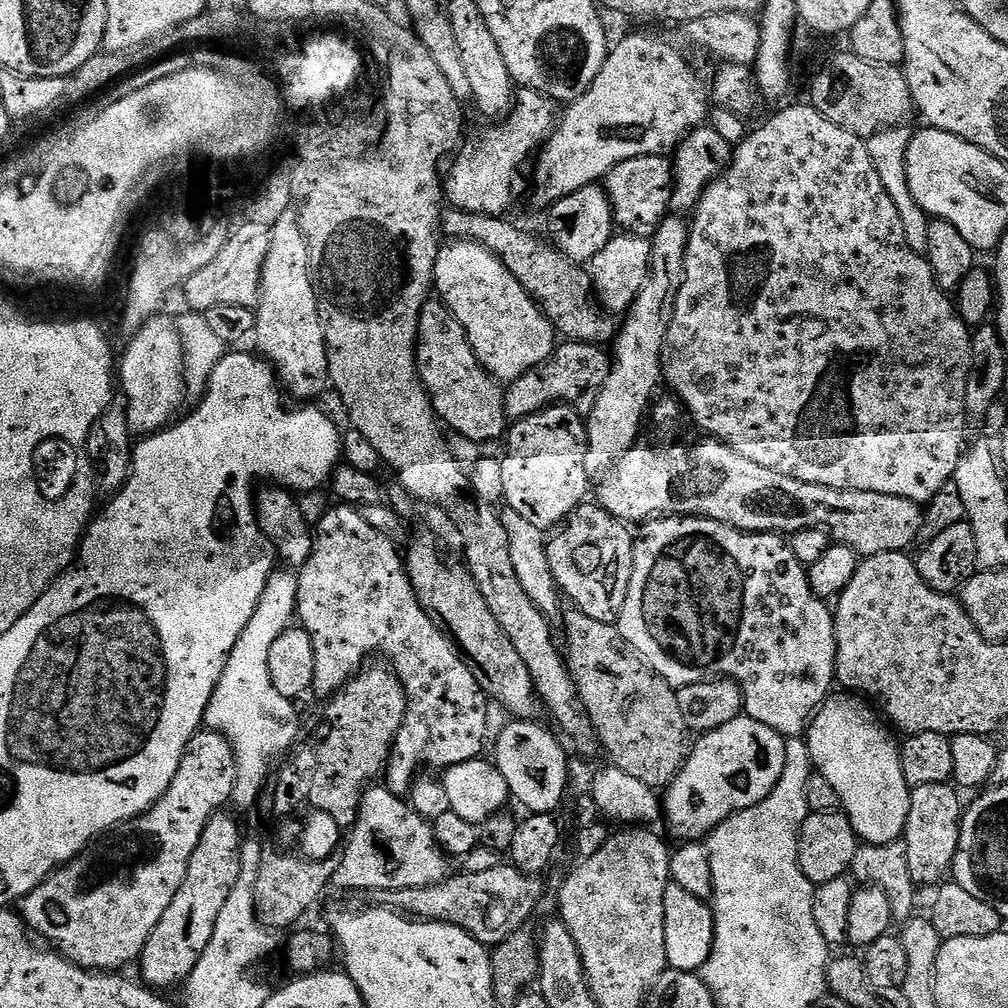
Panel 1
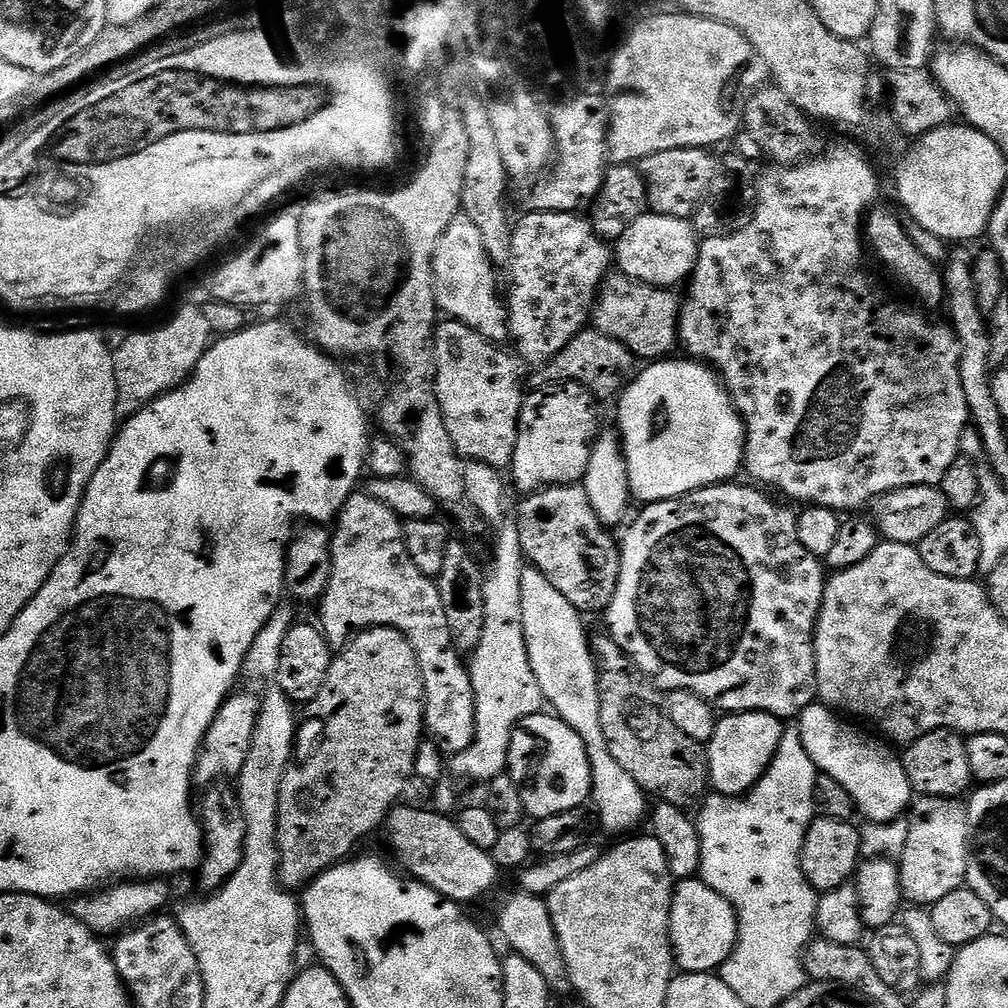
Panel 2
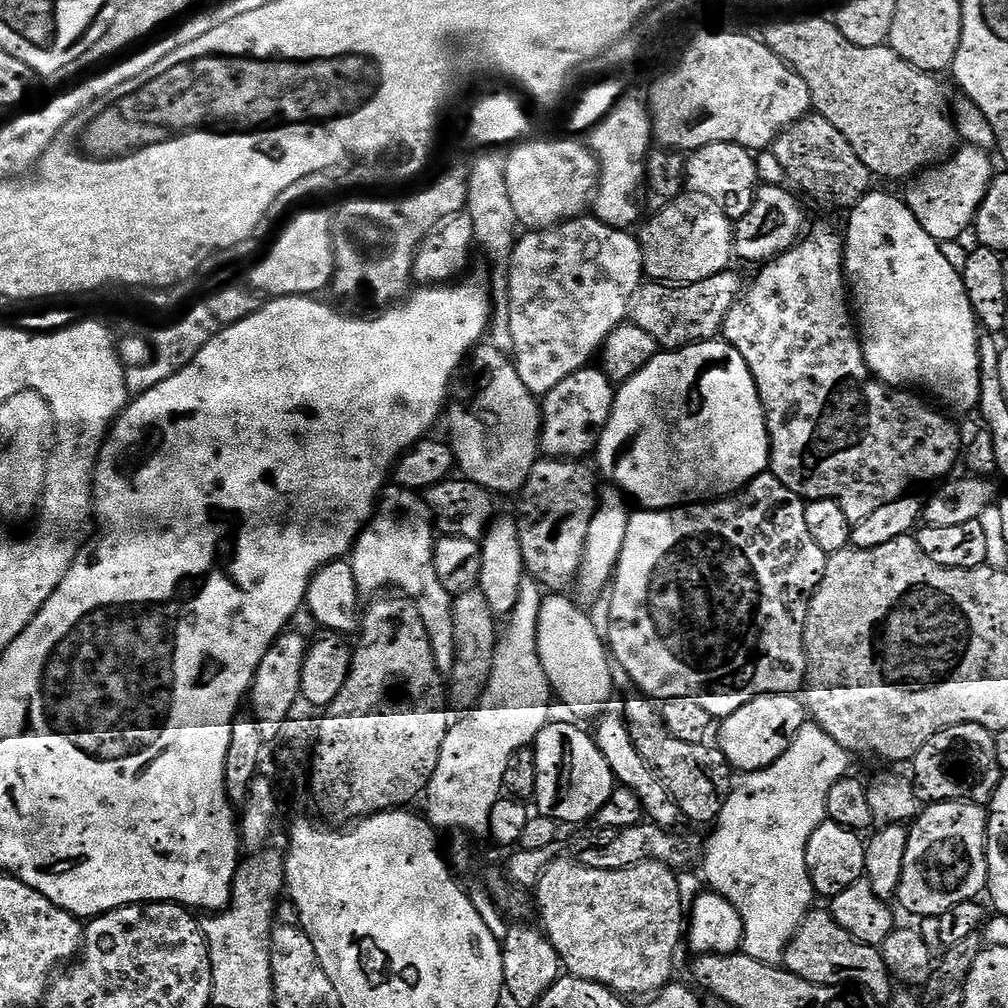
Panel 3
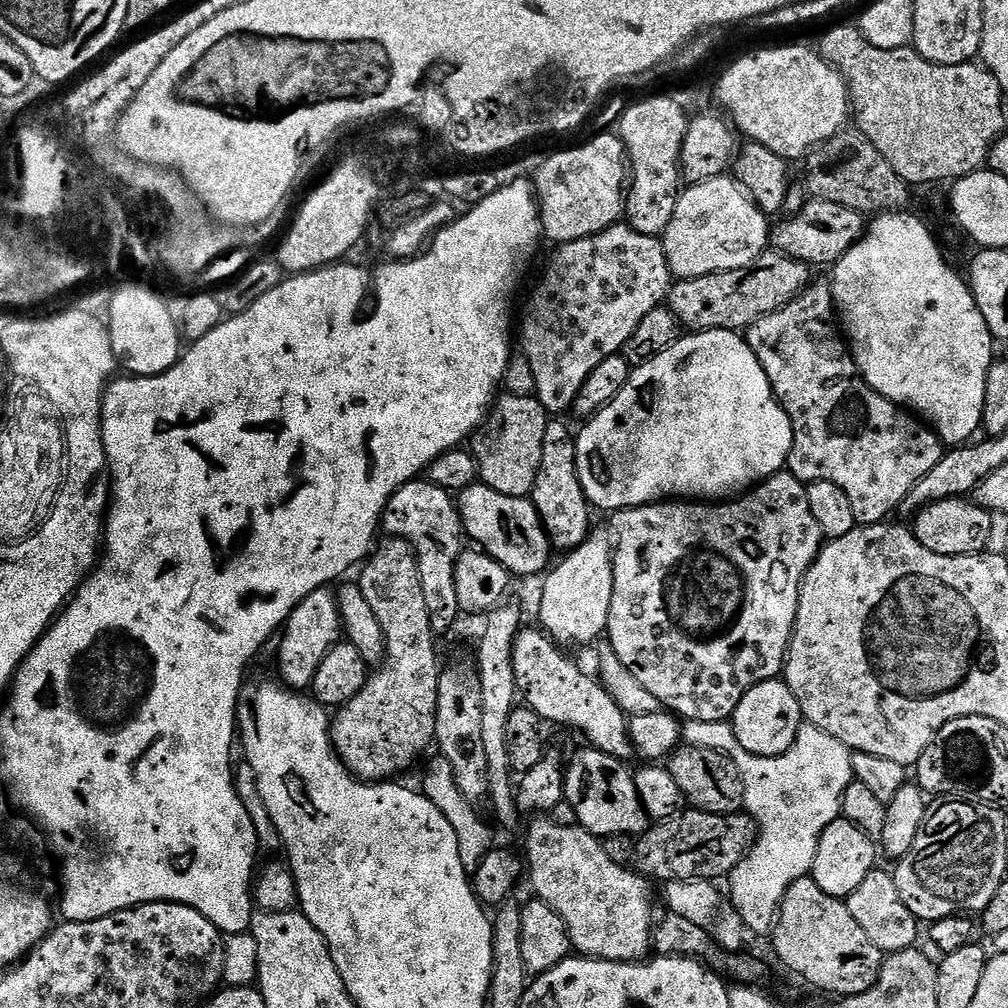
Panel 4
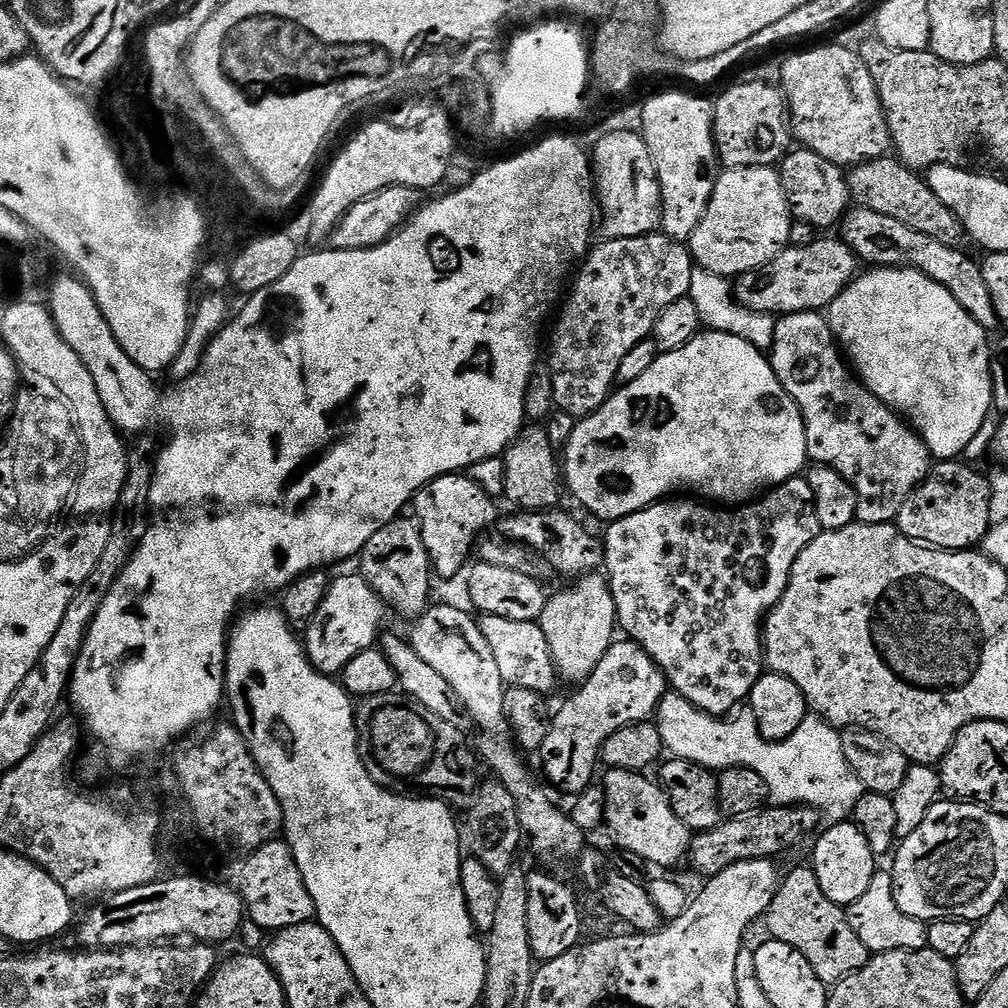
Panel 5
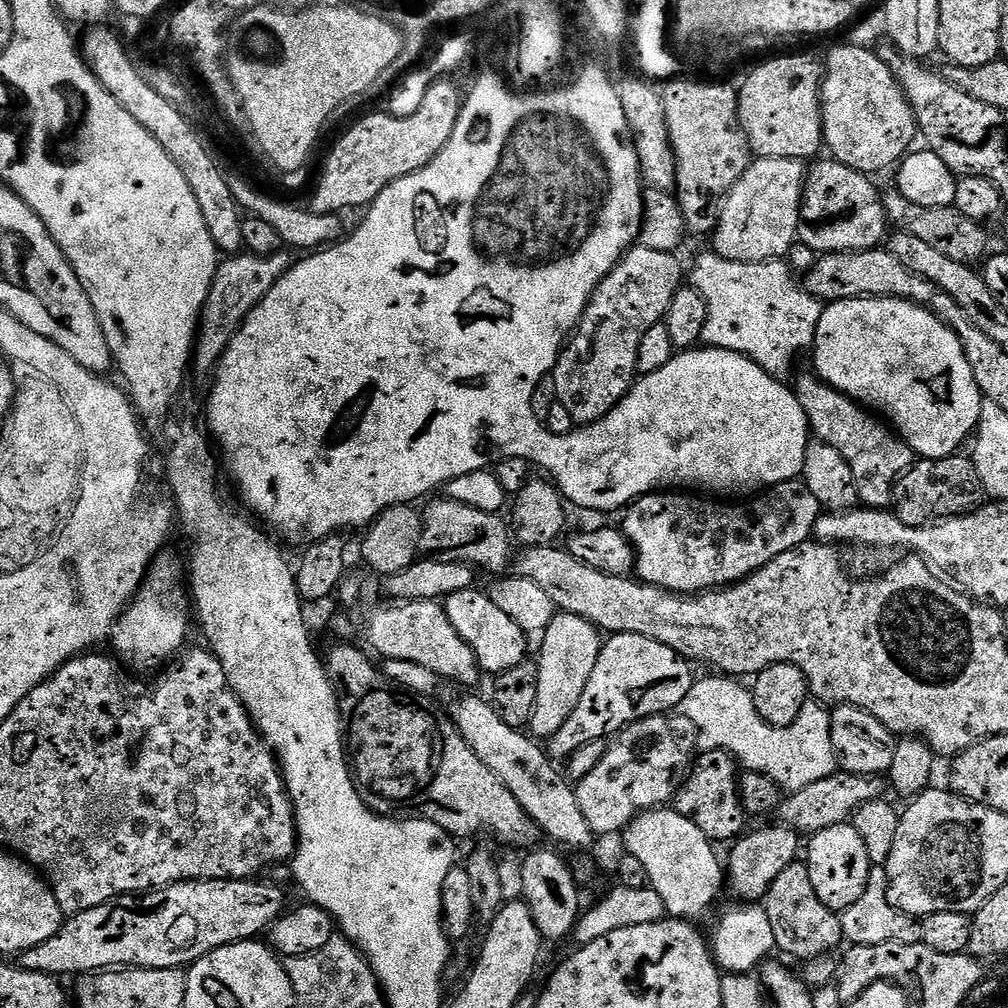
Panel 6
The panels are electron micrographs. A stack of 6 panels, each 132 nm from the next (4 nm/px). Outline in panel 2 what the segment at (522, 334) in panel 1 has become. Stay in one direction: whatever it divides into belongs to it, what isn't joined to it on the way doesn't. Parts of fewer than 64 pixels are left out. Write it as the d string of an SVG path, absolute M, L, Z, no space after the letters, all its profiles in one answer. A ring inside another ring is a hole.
M457 218L452 225L442 234L432 259L432 273L434 274L434 290L436 291L436 307L445 317L462 322L470 326L474 332L482 334L487 340L504 342L508 340L508 309L502 299L502 292L496 289L496 273L498 268L492 263L491 258L483 245L482 233L477 226L465 218Z

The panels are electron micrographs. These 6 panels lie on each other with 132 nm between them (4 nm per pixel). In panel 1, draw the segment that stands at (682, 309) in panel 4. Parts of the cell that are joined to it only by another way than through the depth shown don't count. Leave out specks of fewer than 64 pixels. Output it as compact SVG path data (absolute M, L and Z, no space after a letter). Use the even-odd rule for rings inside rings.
M448 210L442 216L442 232L448 238L473 240L496 255L506 270L518 278L528 295L540 305L552 327L565 341L581 340L587 344L611 345L616 339L618 328L615 323L612 325L613 313L593 299L591 275L581 265L563 256L551 243L542 244L510 221L499 216L480 216L477 212Z

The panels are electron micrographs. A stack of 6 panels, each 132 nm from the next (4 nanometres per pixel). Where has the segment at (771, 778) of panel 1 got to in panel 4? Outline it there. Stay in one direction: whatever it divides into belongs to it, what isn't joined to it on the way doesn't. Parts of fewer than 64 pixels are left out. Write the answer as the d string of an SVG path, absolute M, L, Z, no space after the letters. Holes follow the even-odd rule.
M780 678L754 685L735 701L734 708L732 724L736 727L736 738L748 756L781 756L783 752L789 752L805 723L798 698Z

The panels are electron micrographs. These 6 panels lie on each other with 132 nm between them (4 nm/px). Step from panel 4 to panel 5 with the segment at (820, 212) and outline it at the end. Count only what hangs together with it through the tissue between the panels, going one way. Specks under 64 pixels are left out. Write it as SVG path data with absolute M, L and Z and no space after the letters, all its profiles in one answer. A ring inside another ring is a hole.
M849 207L844 219L838 225L839 239L856 255L857 261L868 266L882 268L916 268L922 274L934 278L938 286L946 286L958 306L978 322L985 330L1001 327L998 314L994 310L994 302L990 298L990 290L986 290L986 278L982 278L982 270L977 261L972 261L959 247L938 242L938 238L930 238L918 230L910 230L903 222L896 221L886 214L878 214L878 210Z

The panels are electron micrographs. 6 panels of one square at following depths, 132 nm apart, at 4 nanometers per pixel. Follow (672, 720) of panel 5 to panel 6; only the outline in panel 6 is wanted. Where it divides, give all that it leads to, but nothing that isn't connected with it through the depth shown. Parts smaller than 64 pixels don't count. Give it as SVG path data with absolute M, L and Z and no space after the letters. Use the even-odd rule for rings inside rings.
M724 674L708 676L705 680L697 679L690 686L690 694L682 698L678 712L696 727L696 736L700 739L700 748L705 752L722 750L729 752L747 771L761 772L774 782L779 784L781 789L795 790L802 786L810 786L810 782L818 782L822 778L831 776L837 771L838 765L834 746L831 744L831 718L830 712L825 705L810 698L798 714L798 718L790 726L775 728L768 724L758 714L754 706L754 698L747 687L743 688L741 681L736 678L729 678Z

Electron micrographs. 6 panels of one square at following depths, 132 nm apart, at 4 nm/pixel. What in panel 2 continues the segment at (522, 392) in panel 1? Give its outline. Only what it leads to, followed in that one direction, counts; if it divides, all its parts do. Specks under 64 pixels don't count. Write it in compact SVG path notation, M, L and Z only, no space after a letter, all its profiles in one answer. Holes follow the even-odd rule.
M585 330L579 332L569 342L566 350L562 350L539 370L533 371L536 373L532 376L531 387L541 390L549 386L574 382L582 385L597 401L612 399L615 401L623 393L633 375L632 364L634 365L632 351L622 346L622 342L614 338L606 338L606 334L595 330Z

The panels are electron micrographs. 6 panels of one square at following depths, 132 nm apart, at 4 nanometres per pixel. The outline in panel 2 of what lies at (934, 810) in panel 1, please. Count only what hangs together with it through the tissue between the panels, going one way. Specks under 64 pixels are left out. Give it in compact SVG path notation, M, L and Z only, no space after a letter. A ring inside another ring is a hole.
M919 797L906 819L910 838L898 858L905 901L912 906L931 906L953 890L965 887L968 878L968 809L959 799Z

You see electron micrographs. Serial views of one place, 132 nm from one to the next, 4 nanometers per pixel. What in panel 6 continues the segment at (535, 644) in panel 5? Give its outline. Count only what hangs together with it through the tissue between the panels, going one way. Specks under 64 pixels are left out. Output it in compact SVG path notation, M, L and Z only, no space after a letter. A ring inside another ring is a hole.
M473 586L466 590L458 590L458 594L450 594L445 596L442 603L444 605L444 613L446 618L450 618L450 623L454 625L454 630L458 630L458 634L462 634L462 642L466 642L466 646L470 646L470 650L474 650L477 662L480 663L481 673L499 674L506 670L512 670L518 665L525 663L528 652L529 633L522 630L522 626L518 626L518 622L514 622L514 618L510 618L510 614L506 614L498 605L491 595L488 596L484 592L479 592L479 587Z

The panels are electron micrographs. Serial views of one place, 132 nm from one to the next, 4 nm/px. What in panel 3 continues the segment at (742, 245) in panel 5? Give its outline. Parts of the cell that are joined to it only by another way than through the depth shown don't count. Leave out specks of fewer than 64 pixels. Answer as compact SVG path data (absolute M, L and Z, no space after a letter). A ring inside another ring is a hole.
M696 198L676 200L668 204L641 232L638 232L640 252L644 255L645 273L653 281L667 282L673 286L702 282L714 274L725 271L734 260L734 224L719 208L709 206Z

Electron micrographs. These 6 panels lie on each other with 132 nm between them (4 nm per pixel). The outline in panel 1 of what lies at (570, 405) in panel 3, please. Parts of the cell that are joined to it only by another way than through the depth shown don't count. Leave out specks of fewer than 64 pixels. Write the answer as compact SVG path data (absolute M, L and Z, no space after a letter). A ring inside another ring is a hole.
M552 405L515 421L506 432L506 454L501 457L505 505L545 532L559 527L587 499L590 481L586 474L588 430L585 419L568 405Z

